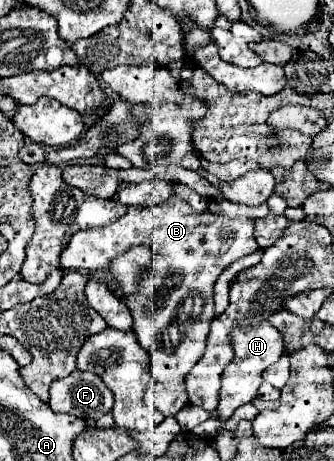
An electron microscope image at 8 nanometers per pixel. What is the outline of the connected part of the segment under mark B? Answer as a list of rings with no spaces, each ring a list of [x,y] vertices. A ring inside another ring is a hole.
[[[170,196],[166,202],[156,204],[156,206],[128,206],[128,212],[108,226],[76,232],[70,238],[68,248],[60,256],[62,268],[66,268],[66,270],[74,268],[74,270],[82,270],[86,274],[90,274],[94,270],[102,270],[104,274],[108,274],[110,262],[118,254],[124,254],[128,248],[148,246],[152,250],[152,260],[146,266],[146,270],[140,274],[138,288],[134,294],[122,296],[118,286],[114,286],[114,282],[108,282],[108,288],[130,310],[130,314],[134,318],[132,332],[136,334],[138,342],[150,354],[150,370],[154,374],[154,386],[148,390],[146,400],[154,408],[158,408],[164,416],[176,416],[178,410],[182,410],[182,406],[188,404],[184,378],[190,374],[192,366],[202,358],[204,348],[206,348],[206,336],[210,330],[210,322],[214,320],[214,284],[216,284],[218,276],[222,274],[222,270],[226,270],[226,266],[230,266],[234,260],[246,256],[246,254],[252,254],[258,250],[258,244],[256,244],[252,232],[254,232],[254,222],[246,216],[226,218],[226,216],[212,214],[208,210],[206,210],[206,214],[194,214],[194,210],[190,210],[190,204],[186,200],[182,200],[178,196]]]

